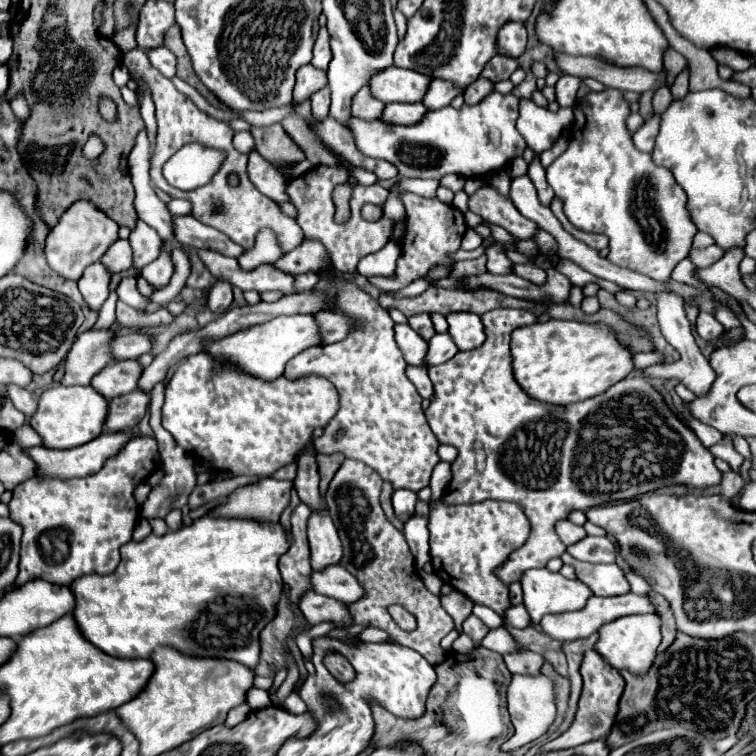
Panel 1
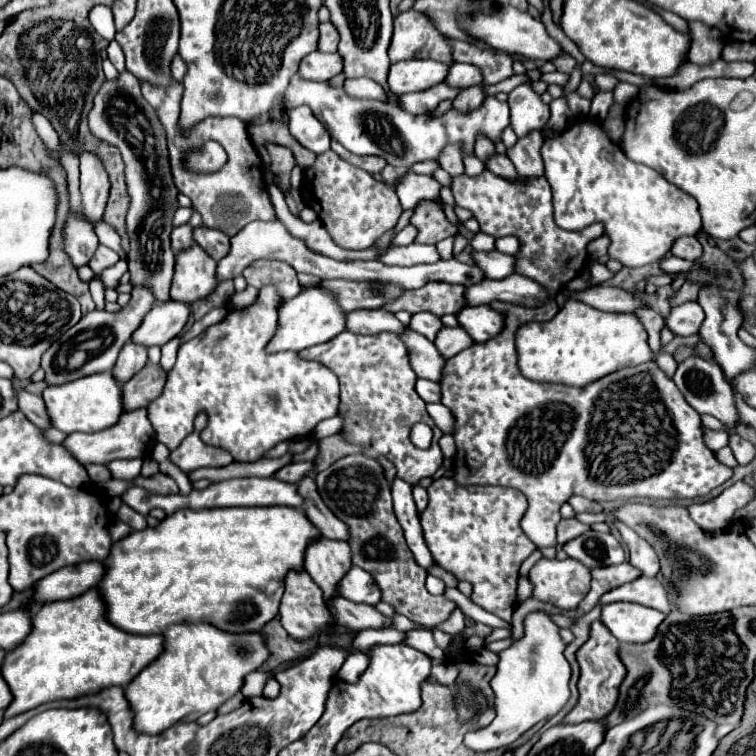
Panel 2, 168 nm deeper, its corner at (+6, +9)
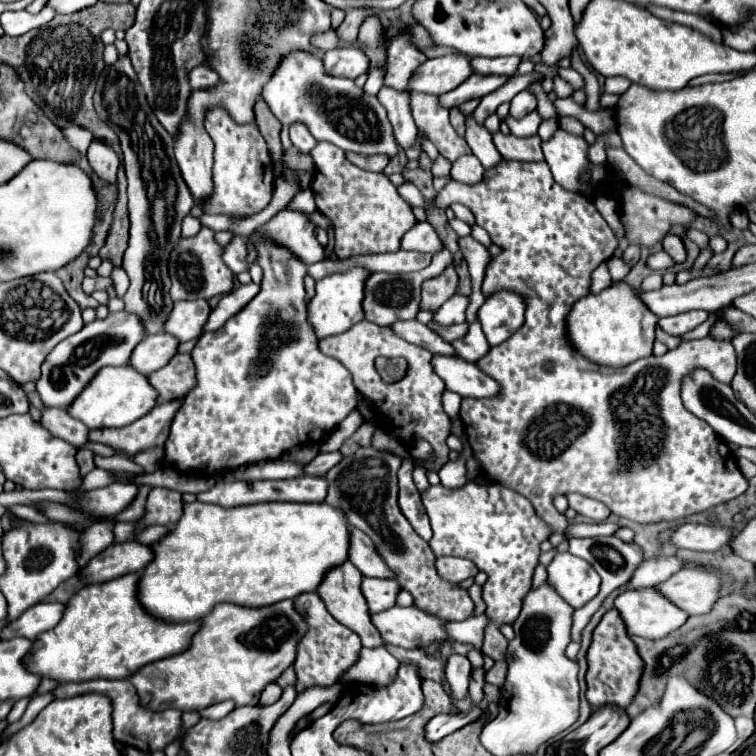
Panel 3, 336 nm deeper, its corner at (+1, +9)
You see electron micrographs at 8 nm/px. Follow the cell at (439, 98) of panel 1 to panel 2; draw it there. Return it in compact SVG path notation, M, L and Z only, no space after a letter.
M454 63L444 79L450 87L454 89L464 89L464 87L472 87L472 85L480 85L482 83L482 73L478 67L474 65L466 65L466 63Z

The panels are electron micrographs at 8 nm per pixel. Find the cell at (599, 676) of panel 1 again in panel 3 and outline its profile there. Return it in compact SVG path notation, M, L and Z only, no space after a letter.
M611 609L603 615L601 623L593 631L593 643L587 651L587 699L593 707L601 705L619 705L627 707L639 689L639 675L643 675L643 659L639 659L639 651L635 651L635 643L627 635L627 627L619 615L619 611Z

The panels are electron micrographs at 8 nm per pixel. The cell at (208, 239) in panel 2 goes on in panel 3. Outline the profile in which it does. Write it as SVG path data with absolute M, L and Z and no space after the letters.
M233 237L233 241L225 247L223 261L227 263L227 267L235 275L239 275L243 271L249 271L249 265L247 265L247 241L243 237Z

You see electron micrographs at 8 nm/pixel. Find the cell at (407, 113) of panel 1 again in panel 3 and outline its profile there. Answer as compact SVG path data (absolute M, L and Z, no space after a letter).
M471 75L461 87L457 87L455 91L451 93L445 93L439 97L439 103L447 109L459 105L459 103L465 103L465 101L471 101L471 99L481 99L493 91L497 91L501 85L505 85L509 77L505 75Z

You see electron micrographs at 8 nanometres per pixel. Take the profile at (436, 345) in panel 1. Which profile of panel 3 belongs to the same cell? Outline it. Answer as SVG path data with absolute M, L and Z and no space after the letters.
M475 319L475 321L471 323L469 333L467 333L463 339L455 341L453 347L455 347L457 355L463 357L463 359L469 361L469 363L477 363L483 355L487 355L487 351L489 351L491 347L489 347L489 343L487 343L487 339L485 339L485 335L483 335L483 331L481 331L479 319Z

